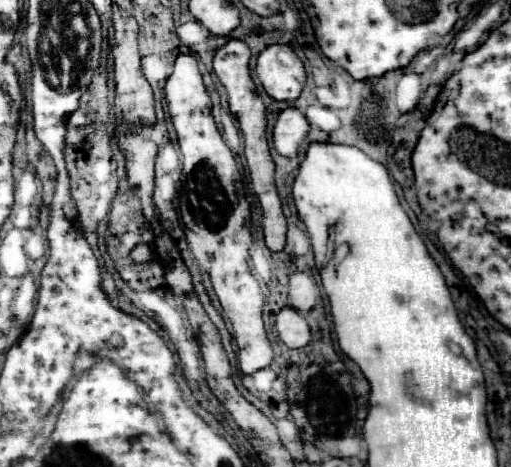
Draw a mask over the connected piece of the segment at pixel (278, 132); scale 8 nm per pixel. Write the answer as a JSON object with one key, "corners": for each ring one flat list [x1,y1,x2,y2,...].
{"corners":[[293,106,285,108,279,114,279,120,273,128,273,146,281,156,297,158,299,146,309,132,307,118]]}

